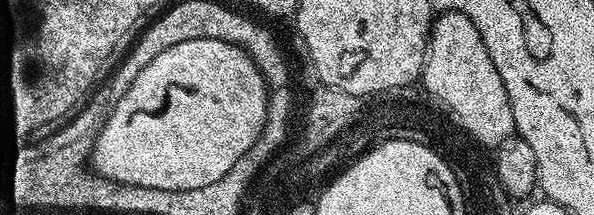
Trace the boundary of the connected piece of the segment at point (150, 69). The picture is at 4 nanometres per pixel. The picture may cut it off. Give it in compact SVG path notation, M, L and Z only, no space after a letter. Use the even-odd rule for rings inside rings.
M181 41L181 45L157 53L157 57L153 57L153 61L149 61L149 65L145 65L145 69L141 69L126 87L127 92L114 100L89 160L96 176L108 179L110 183L170 191L205 189L205 185L221 181L221 177L225 177L225 173L249 153L269 123L269 92L262 73L245 51L225 41Z

